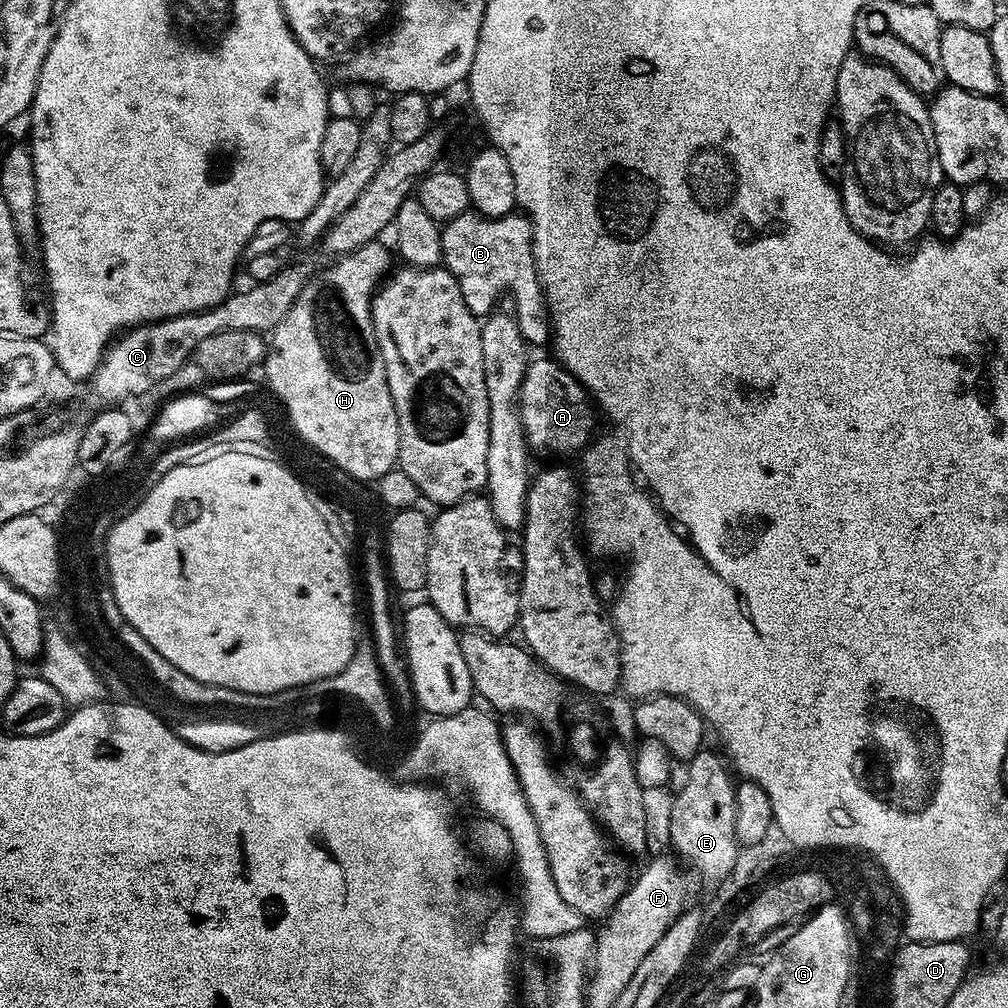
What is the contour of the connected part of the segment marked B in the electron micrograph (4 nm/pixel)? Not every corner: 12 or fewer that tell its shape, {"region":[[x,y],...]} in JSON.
{"region":[[475,210],[441,227],[442,264],[484,318],[503,292],[529,345],[550,317],[532,222]]}

